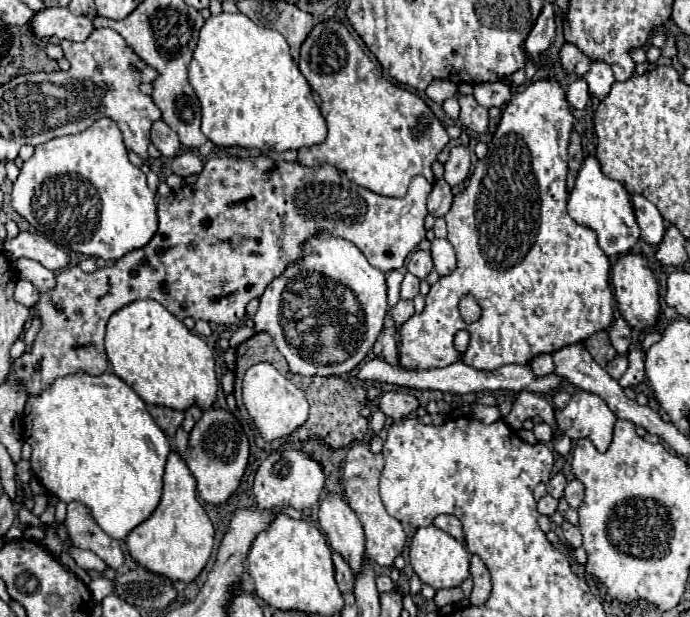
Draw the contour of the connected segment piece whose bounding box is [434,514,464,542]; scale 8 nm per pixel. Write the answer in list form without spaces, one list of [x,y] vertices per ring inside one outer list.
[[[442,514],[442,516],[438,516],[436,520],[434,520],[434,526],[436,528],[440,528],[440,530],[444,530],[444,532],[448,532],[452,538],[456,538],[458,542],[464,542],[464,530],[462,530],[462,524],[460,524],[460,520],[456,518],[456,516],[446,516],[446,514]]]

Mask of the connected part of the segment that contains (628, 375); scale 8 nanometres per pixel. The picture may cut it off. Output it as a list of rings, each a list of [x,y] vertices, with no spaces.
[[[632,350],[628,352],[628,370],[620,378],[620,386],[636,386],[644,380],[644,352]]]

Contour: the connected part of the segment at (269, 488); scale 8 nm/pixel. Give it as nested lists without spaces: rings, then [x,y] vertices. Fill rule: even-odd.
[[[288,450],[288,452],[272,452],[256,470],[254,476],[254,500],[260,510],[270,510],[272,516],[278,516],[284,508],[292,506],[296,510],[308,510],[318,502],[324,488],[322,466],[308,458],[304,452]]]

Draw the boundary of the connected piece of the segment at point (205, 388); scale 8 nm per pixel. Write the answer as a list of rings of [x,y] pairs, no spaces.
[[[136,300],[112,314],[106,326],[106,354],[112,364],[112,372],[120,376],[146,404],[168,406],[174,410],[188,410],[192,404],[196,404],[202,410],[208,410],[216,402],[218,380],[214,372],[214,354],[202,338],[192,334],[156,300]]]

